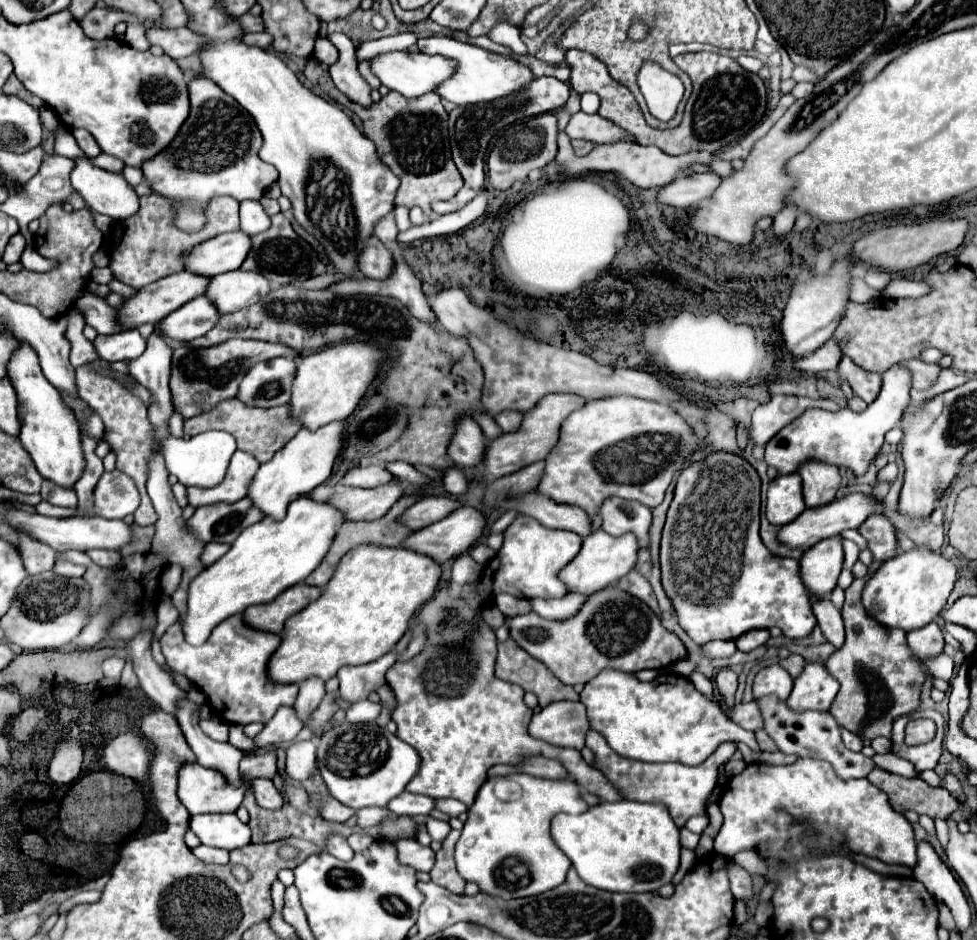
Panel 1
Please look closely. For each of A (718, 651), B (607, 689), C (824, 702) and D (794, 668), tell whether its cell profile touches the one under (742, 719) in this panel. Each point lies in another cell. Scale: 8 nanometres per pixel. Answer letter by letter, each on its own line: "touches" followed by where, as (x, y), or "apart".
A: apart
B: touches (734, 721)
C: apart
D: apart

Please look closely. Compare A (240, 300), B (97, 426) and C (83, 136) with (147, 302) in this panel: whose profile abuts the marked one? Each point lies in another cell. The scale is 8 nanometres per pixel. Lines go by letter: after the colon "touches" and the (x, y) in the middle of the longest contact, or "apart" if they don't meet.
A: touches (205, 286)
B: apart
C: apart

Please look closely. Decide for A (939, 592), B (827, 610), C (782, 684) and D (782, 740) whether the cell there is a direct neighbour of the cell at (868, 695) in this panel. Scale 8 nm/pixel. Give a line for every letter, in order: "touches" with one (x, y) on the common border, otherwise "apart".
A: touches (874, 617)
B: touches (844, 630)
C: apart
D: touches (835, 719)

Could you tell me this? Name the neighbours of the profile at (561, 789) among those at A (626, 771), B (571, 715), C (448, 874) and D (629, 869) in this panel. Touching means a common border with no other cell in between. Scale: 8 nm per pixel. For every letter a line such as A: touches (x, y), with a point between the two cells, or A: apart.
A: apart
B: apart
C: touches (455, 861)
D: touches (552, 836)

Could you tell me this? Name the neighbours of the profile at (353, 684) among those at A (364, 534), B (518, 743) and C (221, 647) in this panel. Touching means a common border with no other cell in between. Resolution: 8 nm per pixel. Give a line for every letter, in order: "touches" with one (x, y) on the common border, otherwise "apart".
A: apart
B: touches (389, 669)
C: apart

